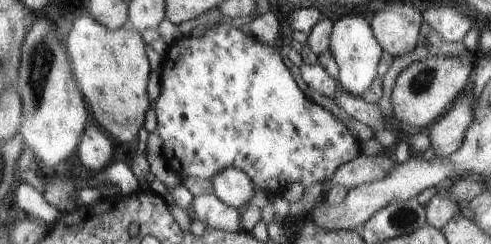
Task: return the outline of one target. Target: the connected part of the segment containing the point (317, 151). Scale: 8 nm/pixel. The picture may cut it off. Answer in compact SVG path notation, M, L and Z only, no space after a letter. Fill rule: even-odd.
M231 23L215 26L207 30L201 38L184 35L170 46L167 55L164 57L164 70L161 75L162 93L154 104L158 118L158 134L164 141L162 158L166 161L168 168L181 175L183 180L190 176L213 180L221 172L229 168L237 168L247 173L256 187L265 191L271 197L274 194L285 192L287 187L290 184L295 184L295 182L301 183L305 188L313 187L315 184L326 184L332 181L335 173L345 165L345 162L350 162L353 158L357 159L359 157L357 140L343 126L343 122L339 122L329 110L325 110L323 106L307 98L305 92L301 90L294 69L287 68L283 58L277 47L262 44L253 35L247 36L243 30L233 27Z

